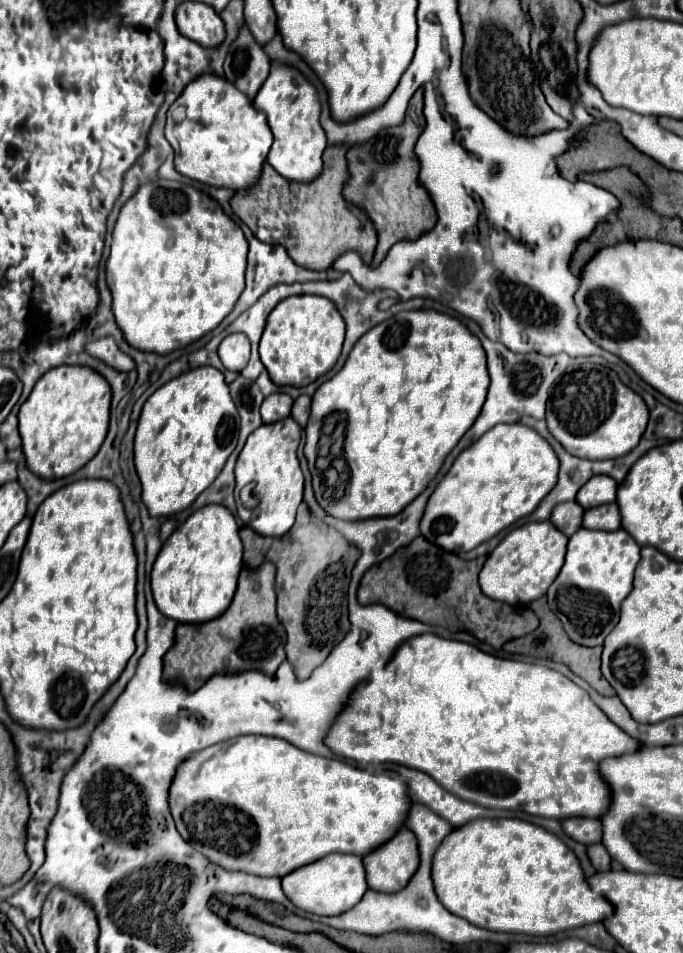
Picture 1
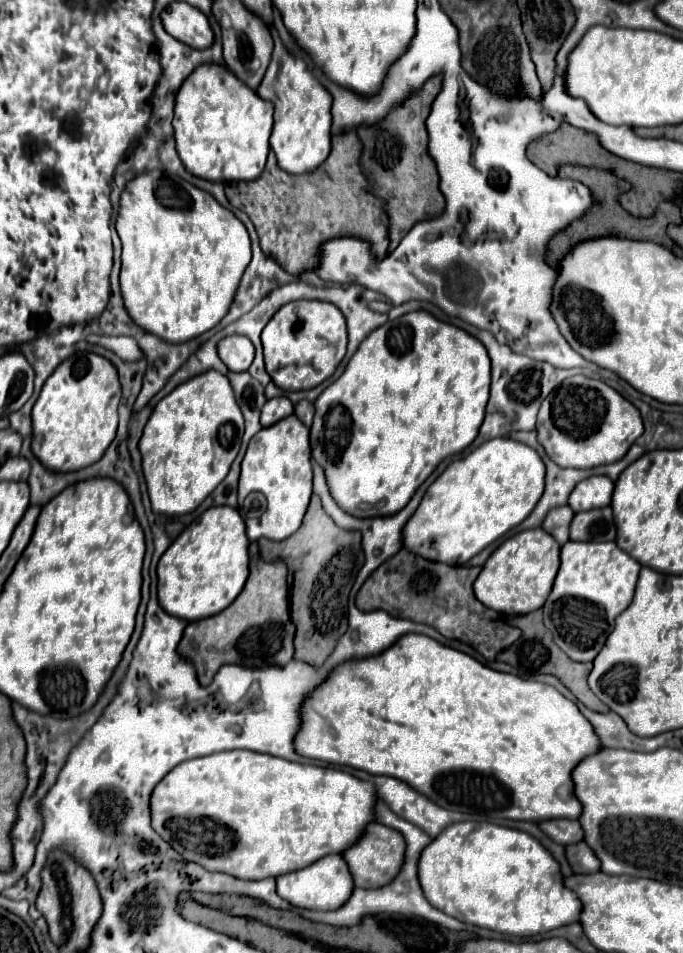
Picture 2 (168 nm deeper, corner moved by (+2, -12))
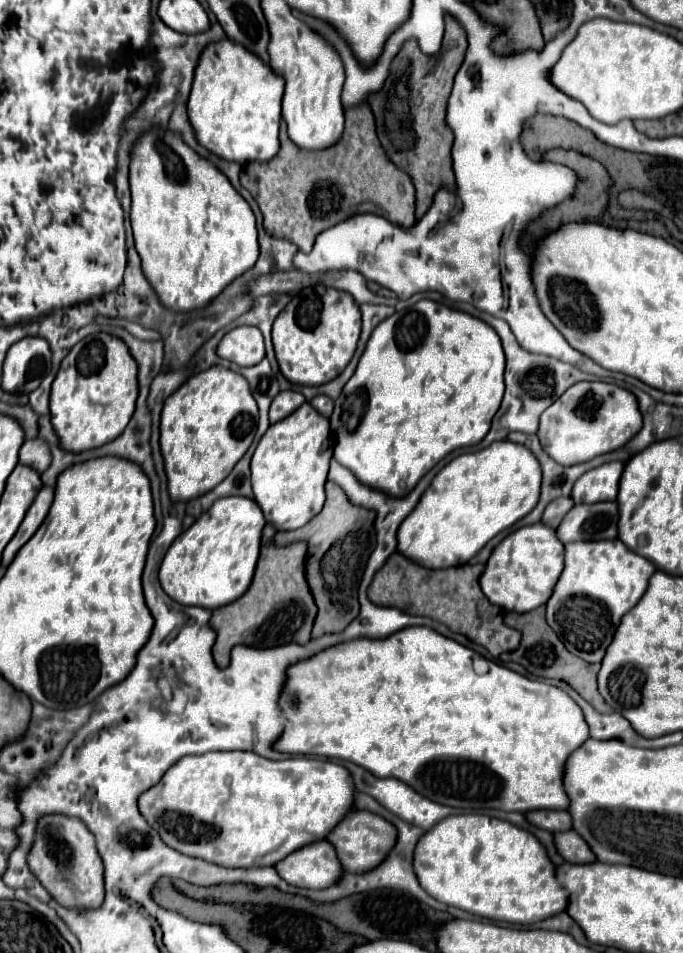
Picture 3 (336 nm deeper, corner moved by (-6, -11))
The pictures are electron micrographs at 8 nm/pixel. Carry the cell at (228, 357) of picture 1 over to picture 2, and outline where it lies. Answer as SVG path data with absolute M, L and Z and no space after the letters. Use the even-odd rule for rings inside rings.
M231 334L217 344L217 354L231 372L245 372L255 356L255 348L247 336Z

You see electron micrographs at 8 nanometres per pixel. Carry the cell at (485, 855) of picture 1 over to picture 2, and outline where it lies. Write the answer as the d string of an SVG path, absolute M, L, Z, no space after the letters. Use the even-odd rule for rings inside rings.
M455 822L421 852L419 884L437 910L503 934L533 936L579 922L581 900L563 886L557 860L531 834L491 822Z

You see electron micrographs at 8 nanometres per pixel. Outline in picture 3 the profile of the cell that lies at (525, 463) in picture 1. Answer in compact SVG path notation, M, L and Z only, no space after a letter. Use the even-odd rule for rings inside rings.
M495 441L483 451L459 455L439 471L413 515L401 523L397 549L429 569L465 565L497 533L513 527L533 511L539 493L541 465L525 445Z

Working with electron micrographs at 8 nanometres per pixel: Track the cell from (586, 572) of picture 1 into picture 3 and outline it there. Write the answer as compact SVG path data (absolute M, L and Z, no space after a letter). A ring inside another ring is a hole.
M575 541L565 545L565 569L547 601L547 623L565 647L589 661L601 663L621 617L643 597L655 565L615 541Z

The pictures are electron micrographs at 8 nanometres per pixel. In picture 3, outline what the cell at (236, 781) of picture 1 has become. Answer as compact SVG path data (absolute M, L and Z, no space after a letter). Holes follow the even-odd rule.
M215 751L215 753L205 753L205 755L191 755L191 757L183 757L179 759L177 765L173 765L163 777L161 781L147 789L141 797L139 797L139 807L143 817L147 819L147 823L161 835L161 839L177 849L179 853L185 853L189 857L199 857L203 861L209 863L217 863L221 867L273 867L277 865L281 859L285 859L287 855L291 855L293 851L307 847L315 841L323 841L325 835L329 835L329 827L337 827L337 819L341 819L341 815L345 815L345 811L351 811L355 805L355 793L357 789L353 787L353 779L349 779L349 771L345 771L345 767L331 763L331 761L319 761L319 759L283 759L283 761L271 761L265 759L253 751Z

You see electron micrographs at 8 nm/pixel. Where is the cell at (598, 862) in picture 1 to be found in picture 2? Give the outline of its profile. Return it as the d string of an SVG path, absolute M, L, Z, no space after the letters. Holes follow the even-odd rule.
M585 842L565 846L565 856L575 874L593 874L599 872L599 860Z

